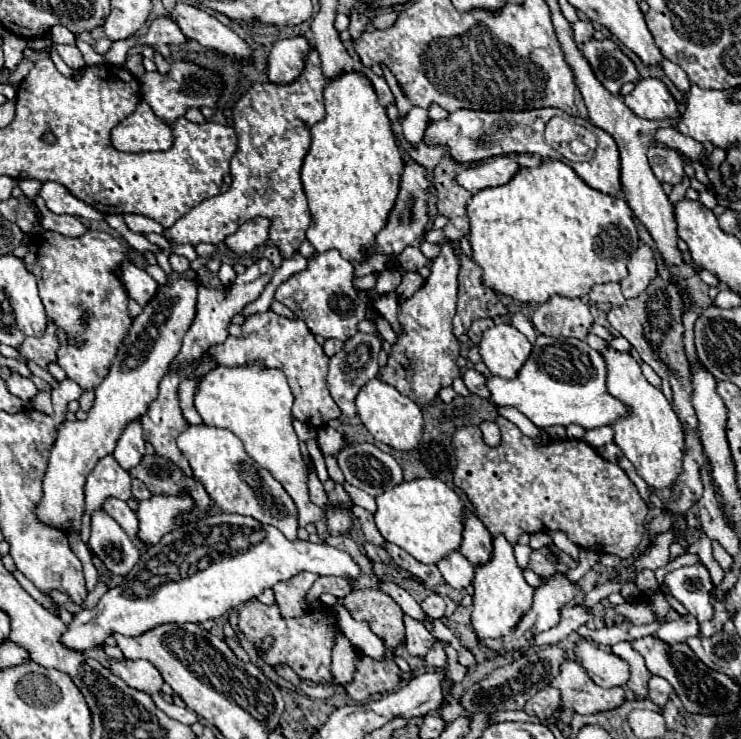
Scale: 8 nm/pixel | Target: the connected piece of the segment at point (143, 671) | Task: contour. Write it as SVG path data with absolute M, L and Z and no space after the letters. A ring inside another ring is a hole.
M109 660L111 674L117 674L131 688L153 694L163 686L163 678L159 670L147 660Z

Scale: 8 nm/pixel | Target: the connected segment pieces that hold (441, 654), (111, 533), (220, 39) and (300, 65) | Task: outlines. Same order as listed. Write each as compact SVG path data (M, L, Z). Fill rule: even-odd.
M435 642L433 648L425 654L425 666L427 668L435 668L435 666L447 666L447 656L443 650L441 642Z
M103 508L91 514L91 540L89 548L111 574L125 576L141 558L141 552L125 530Z
M179 2L173 8L171 18L177 22L177 26L181 28L181 32L187 38L197 40L205 48L215 48L215 50L219 50L223 54L231 54L235 58L249 58L249 54L251 54L245 40L241 40L233 30L223 26L217 18L213 18L211 14L199 10L191 4Z
M303 36L275 42L267 62L269 80L277 84L295 82L301 70L305 68L307 52L309 52L309 40Z

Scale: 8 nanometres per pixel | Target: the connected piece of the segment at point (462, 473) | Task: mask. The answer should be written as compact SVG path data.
M497 418L497 424L501 430L501 444L495 448L483 442L483 434L477 426L459 428L453 434L457 458L453 484L467 494L479 520L493 536L503 534L511 544L517 544L517 538L525 532L533 534L543 530L563 530L573 544L589 548L597 554L617 554L619 558L627 560L637 552L645 532L645 516L649 508L639 496L635 484L617 464L607 462L581 440L553 440L537 446L531 438L521 434L513 422Z

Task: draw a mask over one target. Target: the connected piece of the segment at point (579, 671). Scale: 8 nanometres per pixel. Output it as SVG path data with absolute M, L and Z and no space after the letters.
M565 660L561 672L551 682L553 688L561 692L565 708L577 714L595 714L603 710L613 710L625 702L623 688L601 688L575 660Z

